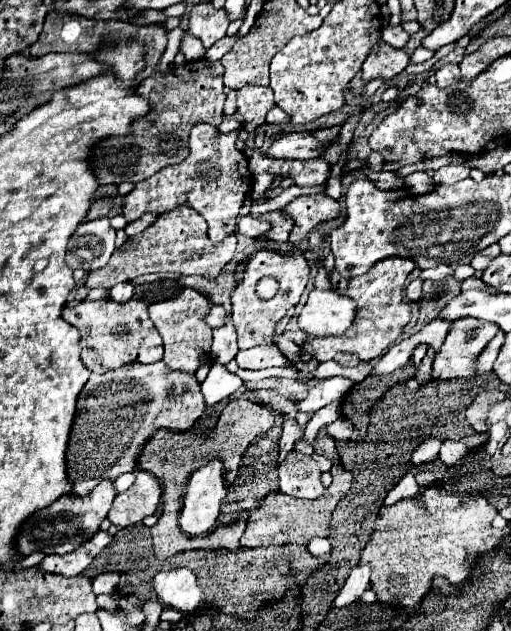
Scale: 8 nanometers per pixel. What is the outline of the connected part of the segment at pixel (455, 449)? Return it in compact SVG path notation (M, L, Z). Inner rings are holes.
M445 441L441 445L441 451L439 451L439 459L445 463L445 465L457 465L465 455L469 453L469 449L459 443L459 441Z

